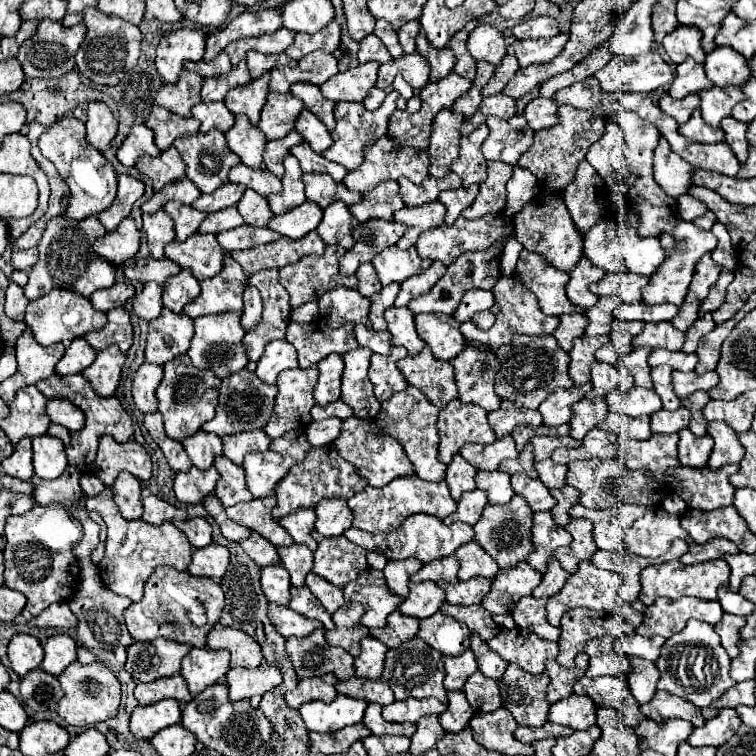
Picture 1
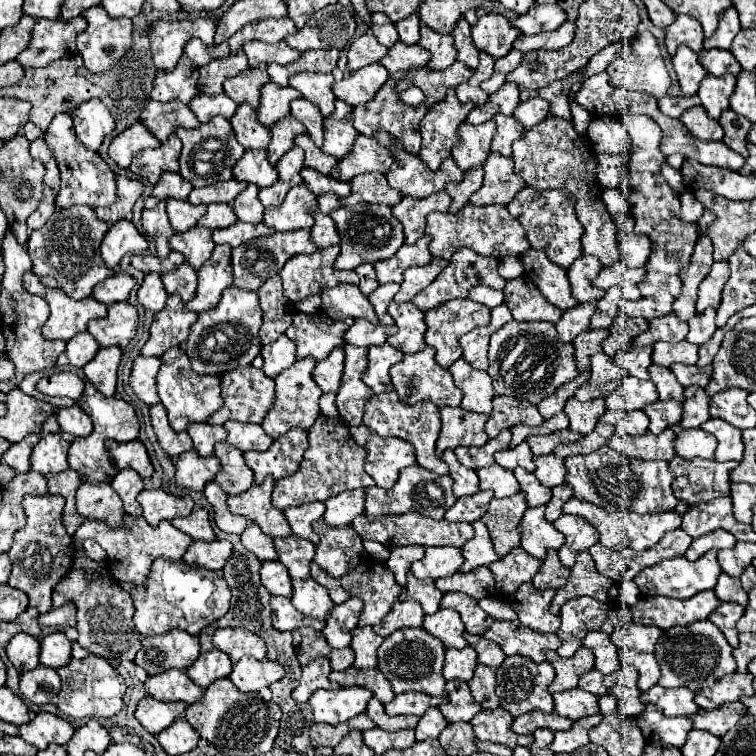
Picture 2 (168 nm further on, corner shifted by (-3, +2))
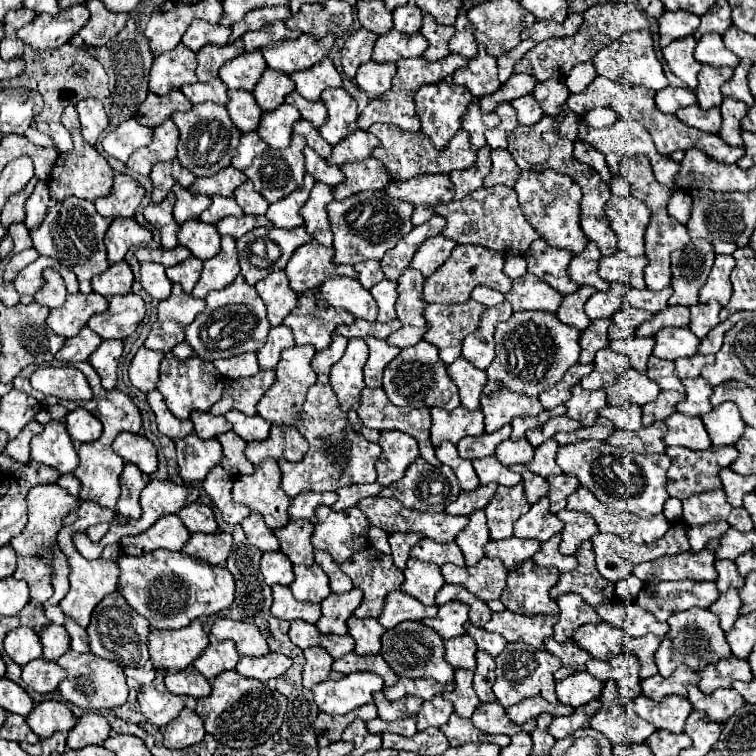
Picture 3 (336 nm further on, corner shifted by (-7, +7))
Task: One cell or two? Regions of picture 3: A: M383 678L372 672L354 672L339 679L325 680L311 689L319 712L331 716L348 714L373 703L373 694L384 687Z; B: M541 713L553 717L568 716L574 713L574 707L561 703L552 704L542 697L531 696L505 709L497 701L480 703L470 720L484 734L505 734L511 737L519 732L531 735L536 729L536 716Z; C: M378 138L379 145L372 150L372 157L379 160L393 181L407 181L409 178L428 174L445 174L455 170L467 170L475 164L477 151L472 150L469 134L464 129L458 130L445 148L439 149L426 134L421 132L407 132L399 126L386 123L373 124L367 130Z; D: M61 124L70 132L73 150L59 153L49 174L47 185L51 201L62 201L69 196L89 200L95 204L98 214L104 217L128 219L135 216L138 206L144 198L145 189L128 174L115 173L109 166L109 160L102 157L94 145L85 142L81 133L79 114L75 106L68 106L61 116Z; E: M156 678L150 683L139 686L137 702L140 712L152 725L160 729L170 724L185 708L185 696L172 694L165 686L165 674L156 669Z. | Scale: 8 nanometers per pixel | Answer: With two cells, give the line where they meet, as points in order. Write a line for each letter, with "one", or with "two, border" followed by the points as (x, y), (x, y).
A: one
B: two, border (505, 709), (505, 714), (517, 724), (531, 718), (534, 719)
C: one
D: two, border (115, 173), (109, 192), (98, 197), (94, 202)
E: one

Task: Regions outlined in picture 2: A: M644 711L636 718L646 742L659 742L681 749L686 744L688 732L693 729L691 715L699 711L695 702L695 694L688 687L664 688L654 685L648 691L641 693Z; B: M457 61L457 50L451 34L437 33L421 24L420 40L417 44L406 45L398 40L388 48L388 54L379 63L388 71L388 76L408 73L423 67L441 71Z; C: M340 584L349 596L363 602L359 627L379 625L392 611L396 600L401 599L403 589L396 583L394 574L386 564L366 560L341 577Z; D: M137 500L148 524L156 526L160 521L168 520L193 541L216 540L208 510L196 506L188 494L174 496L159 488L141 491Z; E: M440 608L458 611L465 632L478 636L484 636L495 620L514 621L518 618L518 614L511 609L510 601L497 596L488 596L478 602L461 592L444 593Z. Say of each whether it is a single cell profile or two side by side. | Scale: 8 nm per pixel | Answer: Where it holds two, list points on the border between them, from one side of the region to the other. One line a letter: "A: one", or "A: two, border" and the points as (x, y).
A: two, border (645, 704), (654, 704), (668, 716), (684, 715), (689, 717)
B: two, border (416, 44), (419, 44), (428, 51), (430, 58), (427, 65)
C: one
D: two, border (195, 505), (186, 516), (176, 516), (169, 520)
E: two, border (478, 602), (486, 611), (494, 620)

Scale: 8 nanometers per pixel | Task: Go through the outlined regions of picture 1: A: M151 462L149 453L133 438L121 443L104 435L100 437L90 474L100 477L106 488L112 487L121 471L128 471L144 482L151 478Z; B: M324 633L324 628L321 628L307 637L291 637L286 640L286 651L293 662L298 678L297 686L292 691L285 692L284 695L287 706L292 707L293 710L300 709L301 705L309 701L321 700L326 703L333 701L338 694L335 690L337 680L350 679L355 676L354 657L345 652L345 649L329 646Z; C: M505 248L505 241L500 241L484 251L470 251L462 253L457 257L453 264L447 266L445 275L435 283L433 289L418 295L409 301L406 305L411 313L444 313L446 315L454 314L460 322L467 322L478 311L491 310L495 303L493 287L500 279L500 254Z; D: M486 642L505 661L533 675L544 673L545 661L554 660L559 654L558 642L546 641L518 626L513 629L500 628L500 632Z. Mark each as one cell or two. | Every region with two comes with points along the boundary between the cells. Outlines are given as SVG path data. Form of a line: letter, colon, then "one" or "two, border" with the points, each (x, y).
A: one
B: two, border (298, 679), (330, 671), (338, 679)
C: two, border (491, 291), (480, 288), (470, 289), (460, 300), (454, 314)
D: one

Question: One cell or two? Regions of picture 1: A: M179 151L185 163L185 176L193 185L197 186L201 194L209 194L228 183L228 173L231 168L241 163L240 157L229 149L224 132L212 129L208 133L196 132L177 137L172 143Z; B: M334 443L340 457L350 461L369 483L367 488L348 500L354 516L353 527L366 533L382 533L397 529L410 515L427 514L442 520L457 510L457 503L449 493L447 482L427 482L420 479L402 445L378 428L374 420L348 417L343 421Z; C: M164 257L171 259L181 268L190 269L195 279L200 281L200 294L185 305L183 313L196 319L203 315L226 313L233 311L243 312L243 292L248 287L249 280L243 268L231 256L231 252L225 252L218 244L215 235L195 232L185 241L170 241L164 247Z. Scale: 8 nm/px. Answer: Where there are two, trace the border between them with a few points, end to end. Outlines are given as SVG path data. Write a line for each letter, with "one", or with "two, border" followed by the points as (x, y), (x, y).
A: one
B: two, border (414, 474), (397, 476), (383, 486), (369, 485)
C: two, border (226, 252), (222, 256), (220, 269), (212, 276), (200, 282)

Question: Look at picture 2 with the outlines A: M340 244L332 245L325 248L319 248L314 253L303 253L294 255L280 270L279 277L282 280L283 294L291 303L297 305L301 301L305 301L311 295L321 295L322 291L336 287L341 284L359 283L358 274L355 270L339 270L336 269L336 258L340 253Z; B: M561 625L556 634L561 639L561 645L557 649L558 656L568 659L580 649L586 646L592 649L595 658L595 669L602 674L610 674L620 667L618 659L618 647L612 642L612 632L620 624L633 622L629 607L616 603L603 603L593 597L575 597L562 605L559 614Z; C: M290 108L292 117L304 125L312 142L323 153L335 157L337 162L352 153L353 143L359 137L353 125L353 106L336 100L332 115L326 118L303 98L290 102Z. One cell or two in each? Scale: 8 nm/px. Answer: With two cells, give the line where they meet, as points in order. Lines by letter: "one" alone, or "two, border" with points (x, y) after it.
A: one
B: two, border (611, 635), (600, 630), (590, 630), (583, 637), (583, 645)
C: two, border (324, 117), (324, 133), (321, 147)

